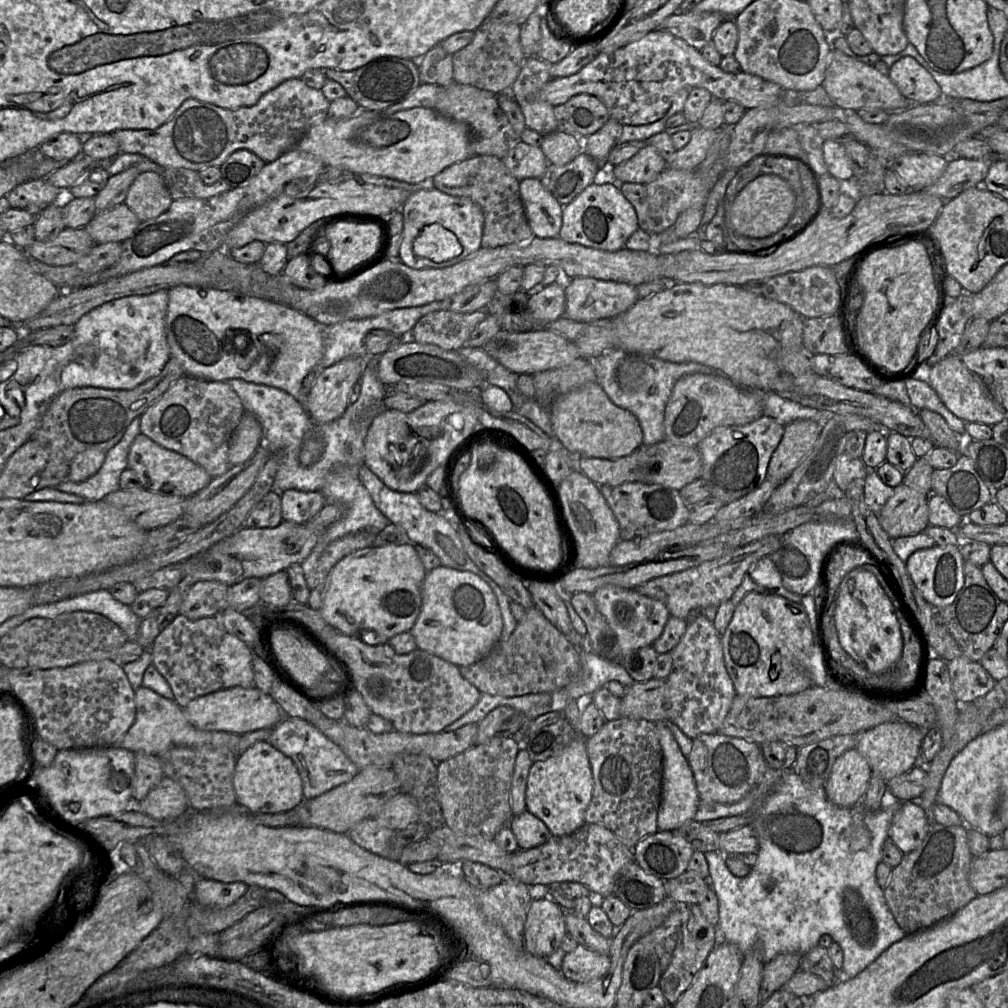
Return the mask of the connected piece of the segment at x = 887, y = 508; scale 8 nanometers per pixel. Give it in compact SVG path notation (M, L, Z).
M901 483L877 513L879 523L891 539L914 536L924 532L929 524L928 498Z

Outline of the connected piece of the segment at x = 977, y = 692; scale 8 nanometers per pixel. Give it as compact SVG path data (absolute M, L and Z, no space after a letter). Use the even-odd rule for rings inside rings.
M966 657L946 662L952 690L959 703L970 703L985 696L997 683L979 662Z

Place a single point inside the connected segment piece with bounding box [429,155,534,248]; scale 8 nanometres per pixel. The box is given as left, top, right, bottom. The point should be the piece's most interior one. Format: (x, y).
(485, 179)

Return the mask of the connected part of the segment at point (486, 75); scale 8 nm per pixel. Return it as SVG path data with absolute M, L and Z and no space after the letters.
M486 18L474 31L473 40L453 54L453 80L494 94L511 89L526 59L520 42L520 25Z

